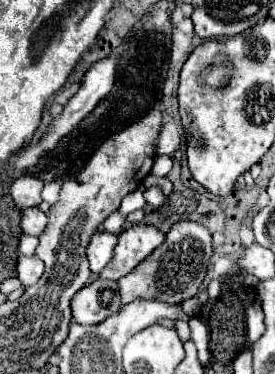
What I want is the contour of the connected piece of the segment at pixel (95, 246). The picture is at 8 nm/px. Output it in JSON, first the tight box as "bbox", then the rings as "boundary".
{"bbox":[88,230,116,272],"boundary":[[[98,230],[96,234],[92,234],[90,238],[90,244],[88,244],[88,262],[90,262],[90,270],[92,272],[100,272],[112,258],[112,252],[114,252],[114,246],[116,246],[116,236],[114,234],[108,234],[104,230]]]}

